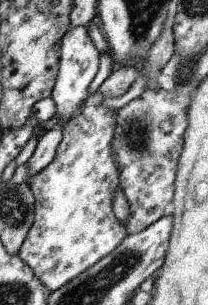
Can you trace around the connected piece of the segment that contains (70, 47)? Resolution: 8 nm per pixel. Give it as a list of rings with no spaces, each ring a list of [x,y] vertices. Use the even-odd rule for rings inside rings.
[[[75,26],[67,30],[60,45],[62,60],[60,61],[59,78],[56,81],[54,92],[51,94],[57,108],[61,124],[68,122],[74,111],[82,104],[82,100],[87,97],[88,86],[94,80],[98,72],[99,52],[91,36],[88,26]]]

